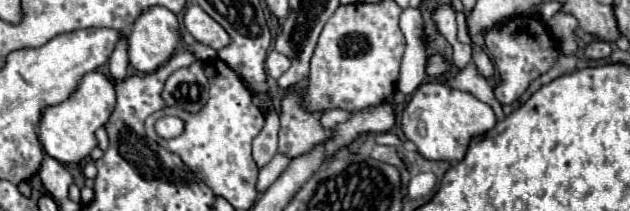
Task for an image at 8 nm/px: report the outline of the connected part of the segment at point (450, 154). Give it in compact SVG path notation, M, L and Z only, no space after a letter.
M440 82L422 84L402 114L402 132L416 144L418 154L426 160L448 160L460 162L466 156L470 142L476 136L484 136L496 126L496 116L492 108L472 94L462 90L452 90Z

